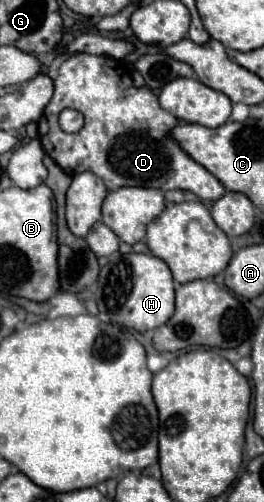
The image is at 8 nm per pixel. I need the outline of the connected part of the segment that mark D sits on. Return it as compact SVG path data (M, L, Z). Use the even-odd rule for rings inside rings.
M73 53L59 67L59 75L55 79L55 93L39 119L39 139L41 139L45 153L65 173L91 171L105 183L105 187L109 191L113 191L117 187L125 187L125 185L153 187L153 189L161 189L161 191L183 189L183 191L195 193L199 199L217 201L225 193L225 187L205 167L201 167L189 155L185 155L183 149L173 139L167 137L169 129L173 129L175 125L177 125L177 119L171 113L167 113L165 109L161 109L157 95L153 95L153 91L149 91L147 87L133 85L129 69L125 67L123 61L109 59L105 55ZM67 107L79 109L85 115L85 127L77 135L71 135L71 137L67 137L67 133L63 133L57 123L61 109L67 109ZM71 139L73 139L73 145L77 145L77 149L75 149L73 157L67 157L67 147L71 145Z

